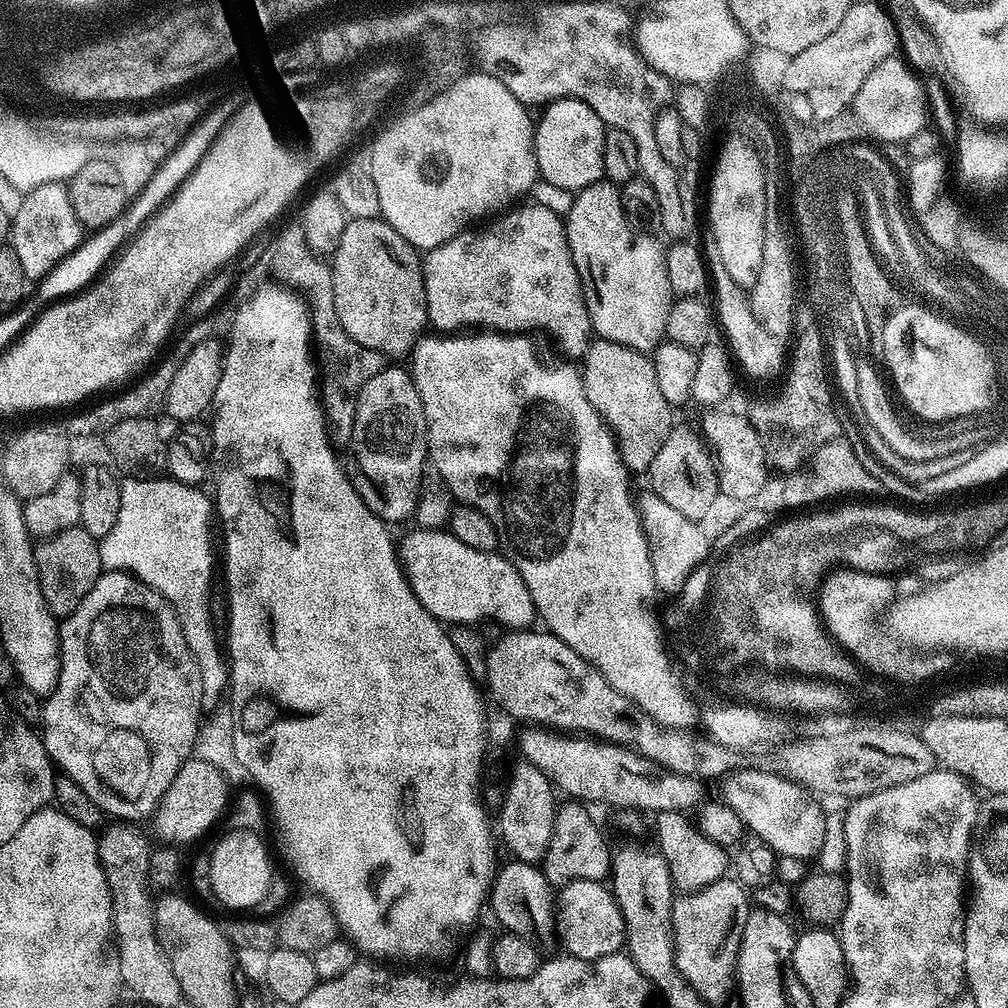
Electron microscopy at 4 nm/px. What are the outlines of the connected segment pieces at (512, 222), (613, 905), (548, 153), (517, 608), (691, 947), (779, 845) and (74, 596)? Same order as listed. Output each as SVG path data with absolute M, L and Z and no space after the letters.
M531 202L525 204L526 204L525 208L520 208L521 206L516 206L513 207L511 210L505 211L503 215L501 215L499 218L496 218L496 219L501 218L501 220L496 220L493 222L493 224L485 223L483 226L480 226L480 227L485 226L485 228L480 228L477 230L477 232L472 232L473 230L465 230L457 234L457 236L455 236L454 238L450 238L449 240L447 240L447 242L444 243L442 246L438 246L437 248L427 249L426 255L423 257L422 263L424 266L424 285L426 286L426 310L428 311L428 323L429 325L431 325L433 329L439 330L441 333L444 334L450 334L453 333L456 329L459 329L456 328L459 326L459 324L472 324L468 326L487 326L489 329L499 330L505 334L510 334L510 333L518 334L521 333L523 330L528 330L524 328L528 328L530 326L536 326L538 328L545 328L545 330L548 331L549 334L552 335L553 338L556 339L557 342L560 343L561 346L564 347L565 350L568 351L570 355L576 356L572 358L583 357L584 353L588 351L589 344L591 344L594 339L594 333L592 330L592 323L590 322L590 314L588 313L588 307L586 306L586 302L584 301L584 287L580 285L580 275L578 274L578 270L574 266L574 258L570 254L570 246L568 245L568 235L566 234L566 230L564 229L564 220L558 214L554 214L552 210L546 210L544 206L538 206L537 204L533 204Z
M575 880L563 885L554 908L554 924L558 929L558 944L567 955L579 960L597 960L617 955L625 947L622 910L611 887L599 880Z
M571 98L553 100L541 112L544 113L538 116L534 127L536 130L536 166L542 179L559 188L570 190L573 194L586 186L597 184L598 181L603 180L602 142L606 125L600 121L598 114L594 114L594 110L590 110L590 106L586 106L582 101Z
M412 530L412 533L398 544L398 555L404 569L404 577L414 590L418 602L426 606L433 618L445 626L480 626L483 620L497 620L504 630L528 630L537 623L536 607L530 598L530 590L526 590L526 582L522 582L522 574L496 552L474 550L474 546L466 546L466 542L458 542L458 538L448 530Z
M735 878L719 880L697 892L681 895L673 902L672 930L677 968L709 1005L715 1006L731 992L733 995L736 959L749 911L749 893Z
M756 768L733 770L723 777L723 803L732 808L751 835L766 842L780 856L804 862L820 851L825 834L825 809L815 804L813 797L795 780L788 780L772 770L759 772Z
M77 526L41 539L35 545L35 549L36 565L46 606L50 606L50 610L57 618L70 615L78 606L78 602L82 602L82 598L90 594L94 582L100 576L102 569L99 543L93 536L86 534L84 528Z

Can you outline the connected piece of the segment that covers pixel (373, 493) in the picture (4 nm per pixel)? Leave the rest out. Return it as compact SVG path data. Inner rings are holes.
M386 366L378 374L374 374L374 378L370 378L370 382L366 382L366 386L362 386L360 397L358 398L358 410L354 418L354 430L352 431L350 447L352 447L353 454L356 455L356 468L360 471L360 473L355 473L352 476L352 485L358 490L362 502L366 502L366 506L370 506L372 513L389 525L395 526L399 520L404 520L407 516L409 519L415 513L416 503L420 497L420 479L424 477L426 471L426 461L428 460L428 423L422 410L422 398L418 398L418 390L412 381L412 373L407 367L392 368L392 366Z

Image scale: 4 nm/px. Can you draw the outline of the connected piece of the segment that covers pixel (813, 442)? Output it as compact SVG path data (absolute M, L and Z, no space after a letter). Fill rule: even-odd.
M804 336L804 344L794 344L790 352L790 363L783 377L784 389L777 396L769 400L756 400L746 409L748 423L760 438L760 445L764 447L764 458L769 469L780 474L799 472L815 456L820 448L831 443L841 435L842 422L835 417L833 389L827 370L820 372L820 344L816 344L816 336Z

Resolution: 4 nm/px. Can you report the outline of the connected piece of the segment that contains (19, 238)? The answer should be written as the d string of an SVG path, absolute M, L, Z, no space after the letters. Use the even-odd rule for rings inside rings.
M63 183L44 184L27 193L10 216L10 246L22 262L22 270L30 282L39 282L82 241L82 229L70 206L67 187Z

